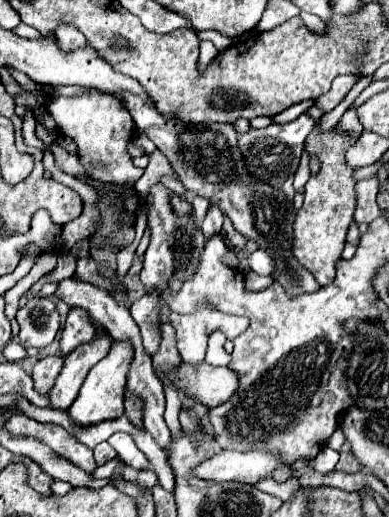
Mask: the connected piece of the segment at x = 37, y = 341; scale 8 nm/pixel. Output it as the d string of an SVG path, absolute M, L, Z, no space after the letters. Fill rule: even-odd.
M34 296L16 314L20 324L20 342L34 348L48 346L60 328L60 314L50 298Z

